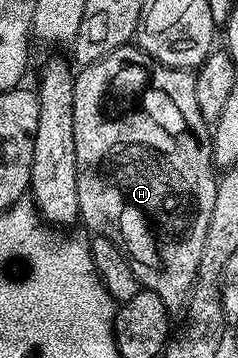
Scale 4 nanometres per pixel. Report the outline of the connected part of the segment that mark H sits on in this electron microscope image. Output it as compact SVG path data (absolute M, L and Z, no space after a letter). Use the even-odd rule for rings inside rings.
M133 43L123 44L122 47L112 50L104 58L97 60L95 64L85 65L81 71L82 73L79 71L74 77L74 109L72 110L72 126L76 134L78 215L81 223L86 223L91 228L91 233L109 238L126 255L126 261L132 266L132 274L136 274L139 285L145 291L159 296L168 313L181 313L189 301L194 280L198 276L200 256L204 254L204 238L208 238L208 222L212 222L212 210L216 206L219 181L210 149L212 128L200 114L200 106L196 106L195 73L185 68L164 66ZM106 104L111 104L110 120L106 117Z

